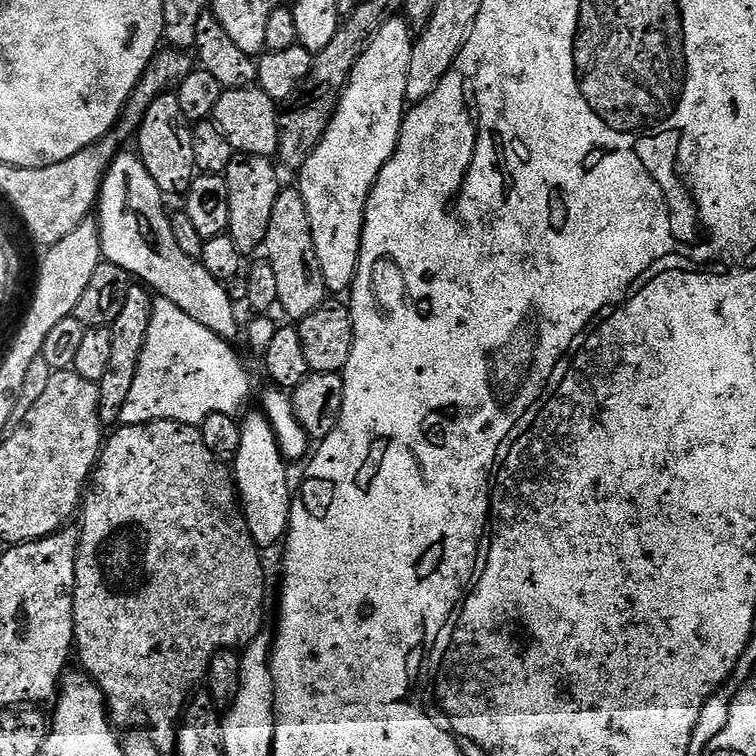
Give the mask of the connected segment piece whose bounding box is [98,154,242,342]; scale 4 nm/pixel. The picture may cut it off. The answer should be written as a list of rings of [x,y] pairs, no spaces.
[[[121,154],[112,161],[112,165],[108,167],[108,172],[104,176],[104,185],[100,188],[98,223],[103,259],[107,263],[126,270],[129,277],[136,279],[137,276],[140,279],[137,281],[141,285],[151,289],[159,299],[174,302],[178,310],[186,310],[186,314],[190,314],[194,322],[202,322],[206,330],[214,330],[214,334],[218,334],[223,340],[235,341],[234,338],[239,332],[241,335],[242,324],[240,328],[239,322],[236,321],[238,308],[229,298],[227,287],[221,281],[215,280],[210,270],[201,266],[199,259],[187,257],[182,252],[181,247],[174,240],[169,213],[164,213],[164,203],[166,203],[164,193],[158,190],[158,182],[154,182],[154,178],[146,174],[146,166],[140,161],[139,155],[131,155]]]

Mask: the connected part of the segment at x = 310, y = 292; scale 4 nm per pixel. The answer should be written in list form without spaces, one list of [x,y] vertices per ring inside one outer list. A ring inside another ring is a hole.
[[[285,187],[278,194],[278,202],[274,202],[274,214],[270,218],[270,230],[266,230],[263,251],[274,266],[274,275],[278,281],[276,302],[279,311],[284,311],[292,322],[299,322],[314,314],[314,310],[326,302],[326,289],[322,266],[318,266],[318,254],[314,250],[310,214],[302,194],[295,187]]]

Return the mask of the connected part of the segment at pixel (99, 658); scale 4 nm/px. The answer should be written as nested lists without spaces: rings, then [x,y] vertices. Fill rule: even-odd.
[[[155,420],[149,424],[125,424],[117,427],[112,437],[107,437],[106,443],[103,445],[100,458],[96,461],[95,469],[90,477],[90,487],[85,491],[82,497],[82,511],[79,513],[78,531],[80,534],[80,545],[78,546],[78,554],[76,555],[76,585],[74,586],[74,652],[78,657],[80,655],[79,667],[83,669],[87,675],[92,677],[95,684],[102,690],[104,699],[107,703],[110,713],[110,719],[113,725],[128,724],[135,716],[141,716],[145,720],[147,731],[152,733],[152,741],[156,744],[156,749],[161,754],[168,754],[175,749],[176,746],[176,730],[180,722],[184,709],[187,708],[190,697],[205,683],[208,675],[208,667],[214,658],[214,654],[225,650],[243,650],[243,648],[252,641],[265,627],[264,624],[264,564],[260,561],[262,555],[261,549],[254,542],[254,538],[248,529],[248,523],[244,517],[244,510],[240,506],[240,498],[236,491],[236,481],[233,473],[230,471],[229,465],[223,460],[219,460],[214,454],[210,454],[210,450],[206,446],[206,442],[202,442],[202,434],[199,427],[194,424],[183,424],[182,422],[174,422],[173,420]]]

